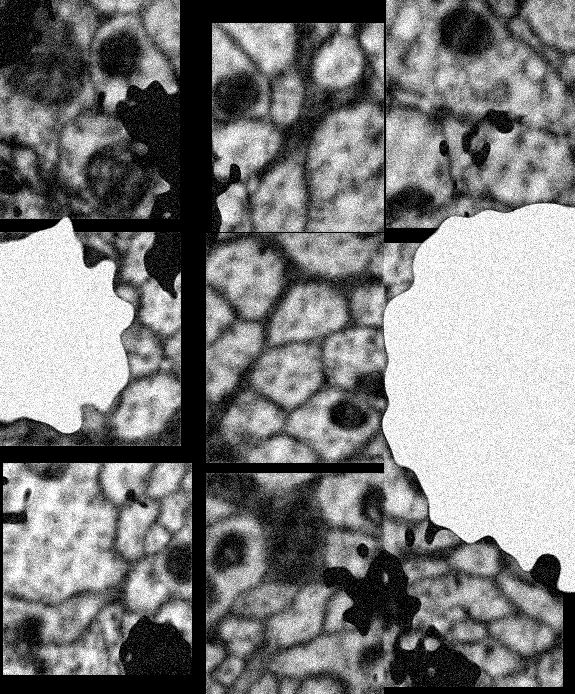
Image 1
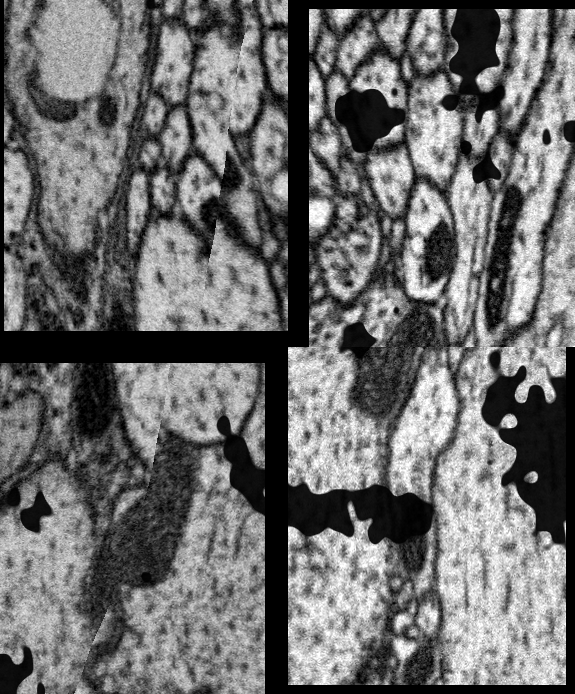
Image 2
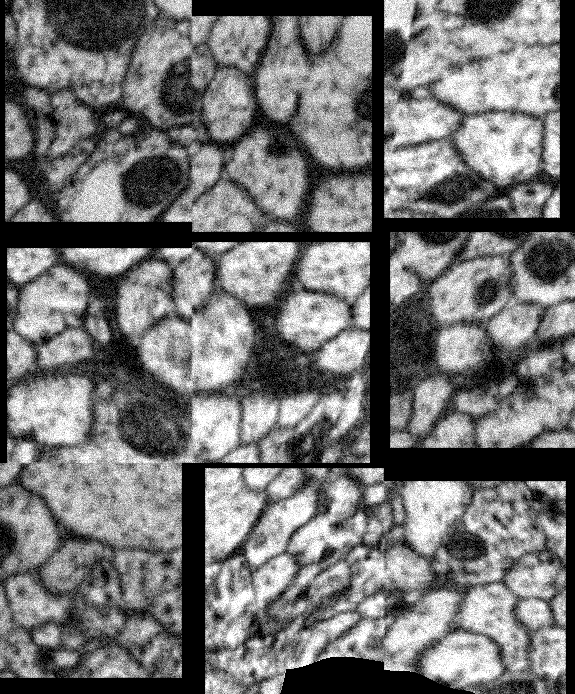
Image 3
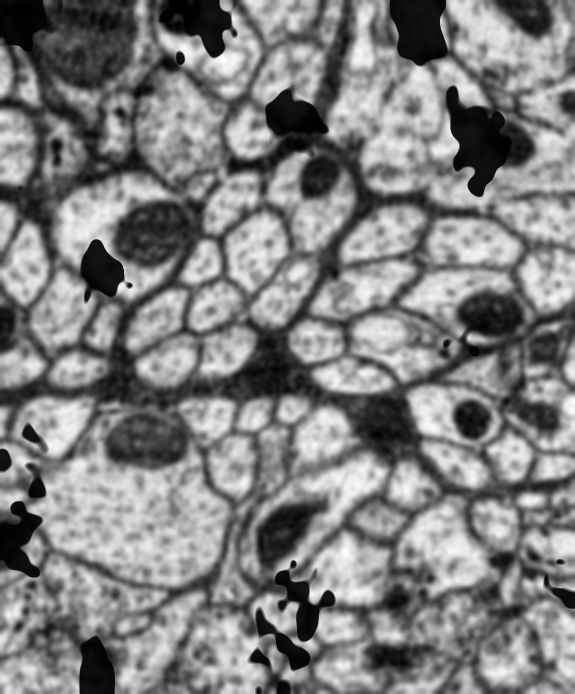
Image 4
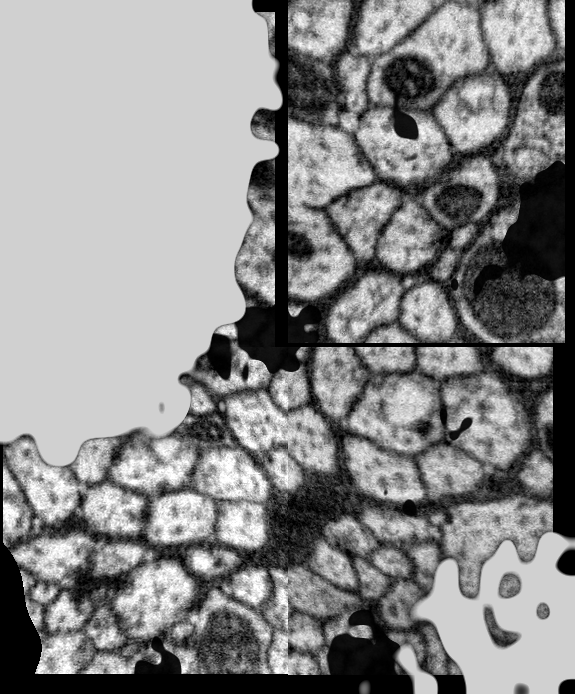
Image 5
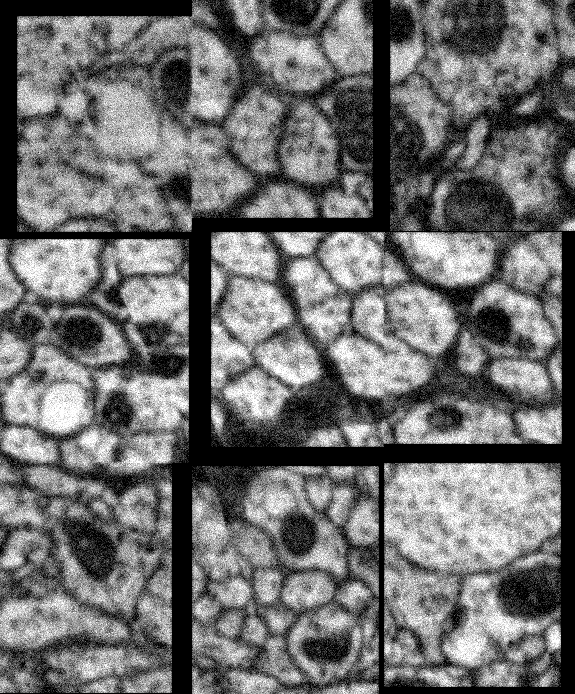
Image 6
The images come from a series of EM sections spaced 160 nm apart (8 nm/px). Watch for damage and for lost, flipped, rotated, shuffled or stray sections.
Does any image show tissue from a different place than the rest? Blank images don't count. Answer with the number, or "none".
2

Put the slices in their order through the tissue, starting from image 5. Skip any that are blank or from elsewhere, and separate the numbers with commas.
5, 6, 1, 3, 4

